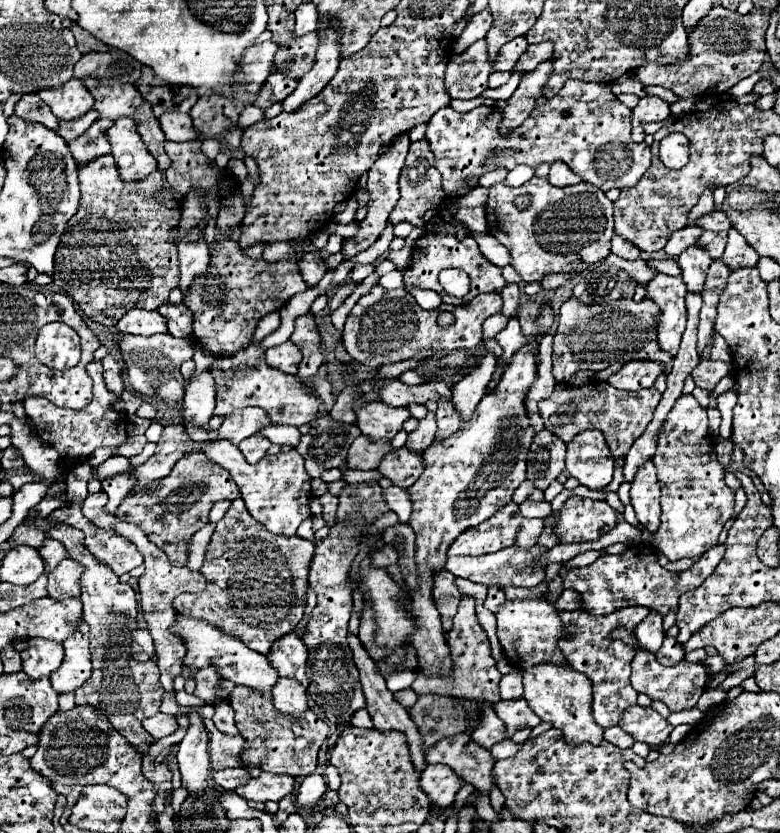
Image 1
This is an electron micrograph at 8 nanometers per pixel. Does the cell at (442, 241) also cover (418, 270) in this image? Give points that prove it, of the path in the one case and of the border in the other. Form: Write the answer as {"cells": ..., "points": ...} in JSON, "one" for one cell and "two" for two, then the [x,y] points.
{"cells":"one","points":[[426,264],[418,268]]}

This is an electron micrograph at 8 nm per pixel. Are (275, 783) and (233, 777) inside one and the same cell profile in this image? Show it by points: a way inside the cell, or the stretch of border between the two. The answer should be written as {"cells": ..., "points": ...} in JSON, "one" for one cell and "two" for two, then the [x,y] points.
{"cells":"two","points":[[233,791],[237,790],[238,786],[245,786],[246,784],[248,784],[248,782],[251,782],[251,778]]}

